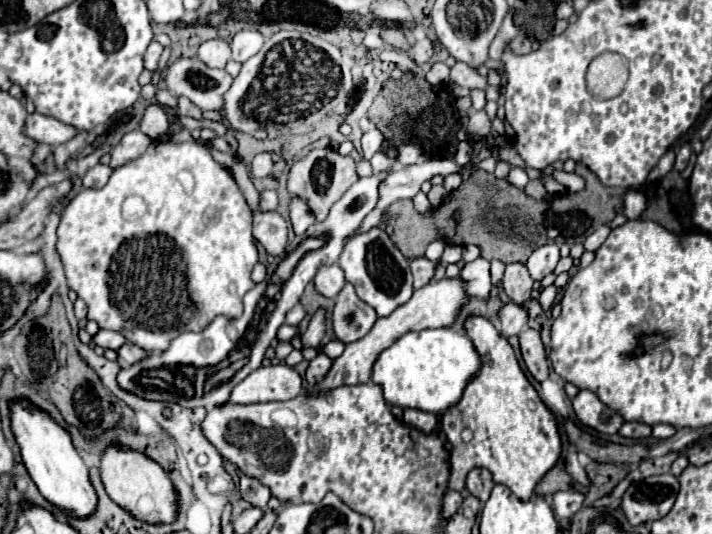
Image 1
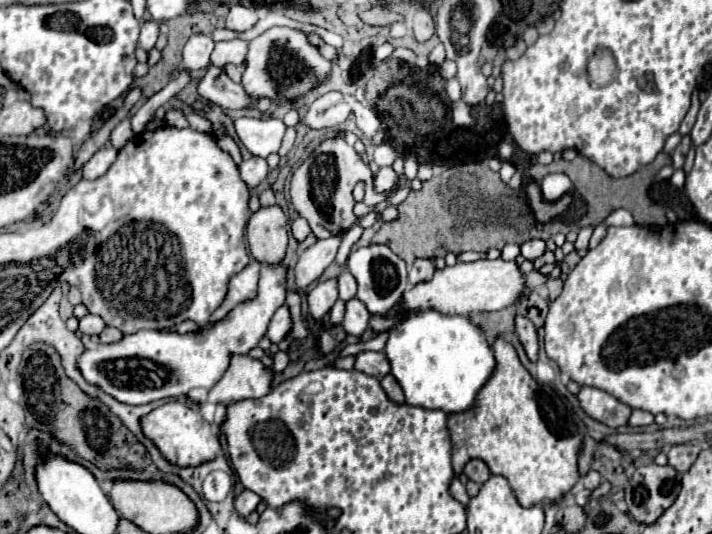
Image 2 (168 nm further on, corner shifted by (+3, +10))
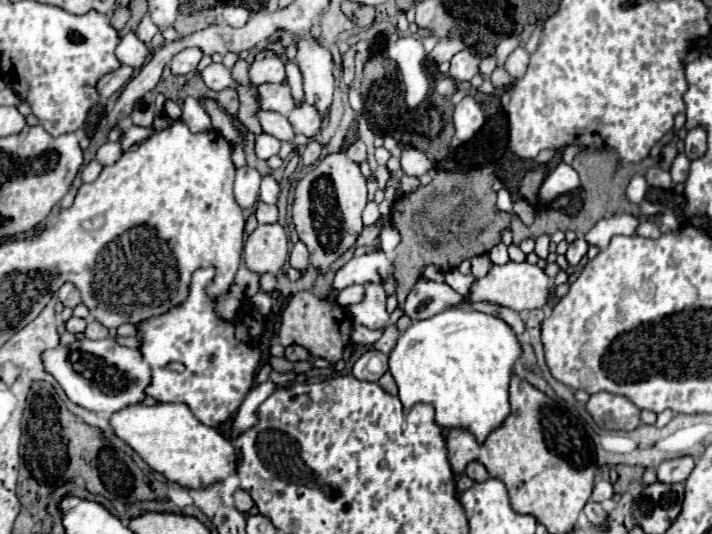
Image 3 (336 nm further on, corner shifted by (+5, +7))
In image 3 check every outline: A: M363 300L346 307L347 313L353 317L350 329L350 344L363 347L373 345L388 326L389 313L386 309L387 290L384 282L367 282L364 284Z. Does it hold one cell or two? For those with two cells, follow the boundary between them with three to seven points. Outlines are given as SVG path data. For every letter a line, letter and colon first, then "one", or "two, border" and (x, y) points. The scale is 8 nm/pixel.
A: two, border (353, 322), (359, 322), (369, 328), (381, 330)

